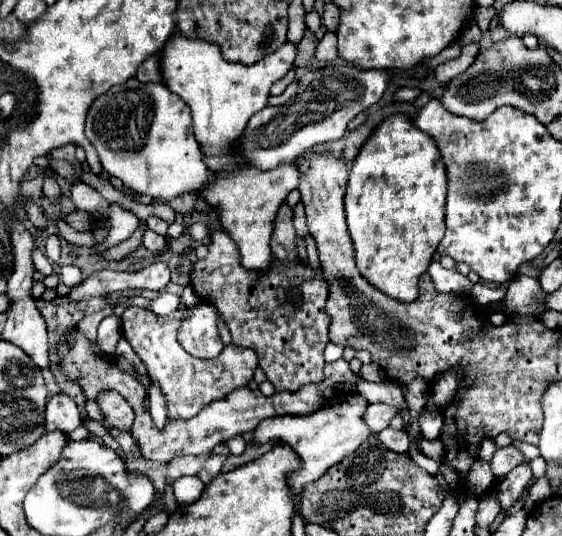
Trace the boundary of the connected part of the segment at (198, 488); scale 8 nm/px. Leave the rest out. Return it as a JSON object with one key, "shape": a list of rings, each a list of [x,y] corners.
{"shape":[[[197,476],[179,478],[173,484],[173,494],[177,504],[191,504],[201,496],[201,492],[203,492],[203,482]]]}

